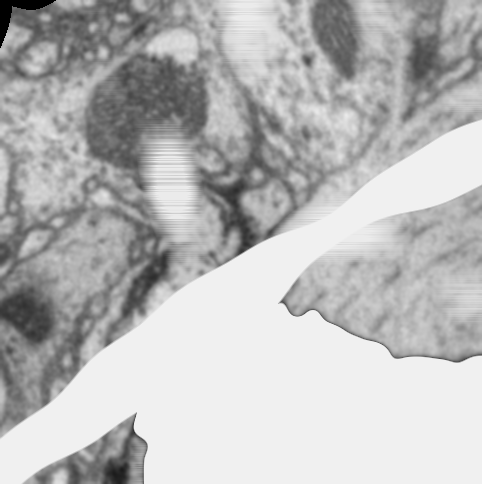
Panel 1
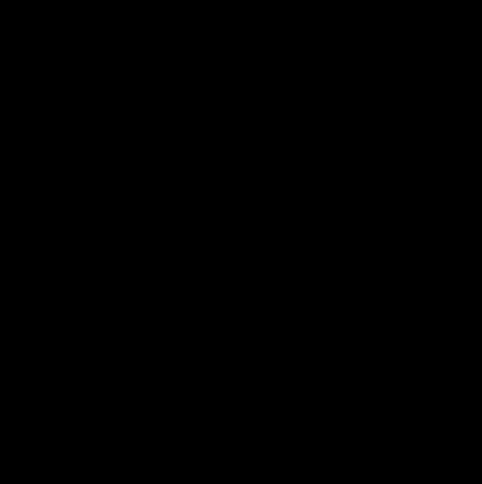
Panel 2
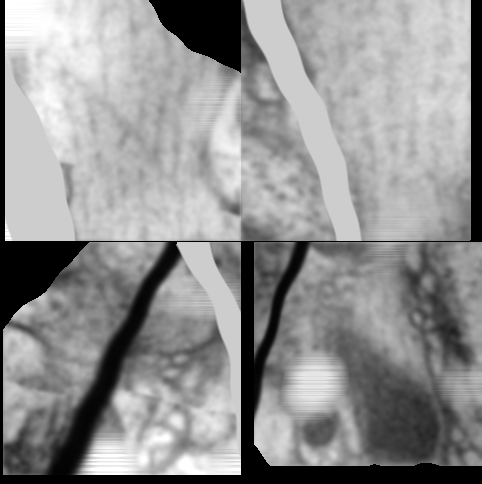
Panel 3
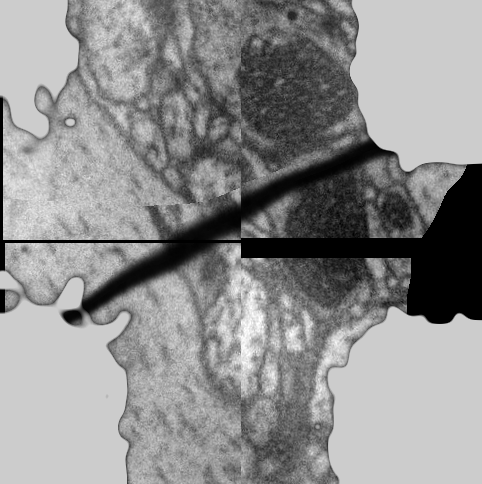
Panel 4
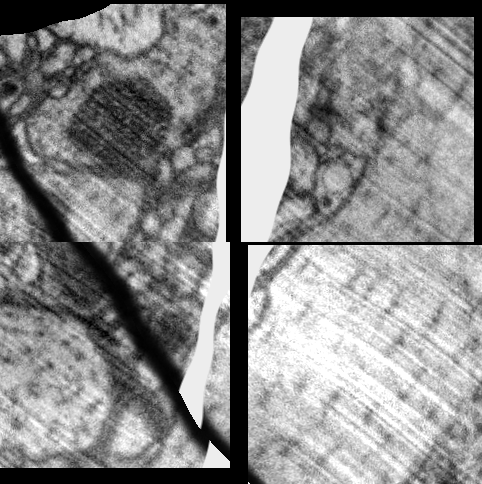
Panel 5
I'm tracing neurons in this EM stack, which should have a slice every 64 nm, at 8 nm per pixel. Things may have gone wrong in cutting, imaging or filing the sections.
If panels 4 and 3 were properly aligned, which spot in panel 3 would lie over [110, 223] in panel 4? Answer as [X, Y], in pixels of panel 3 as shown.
[103, 203]

